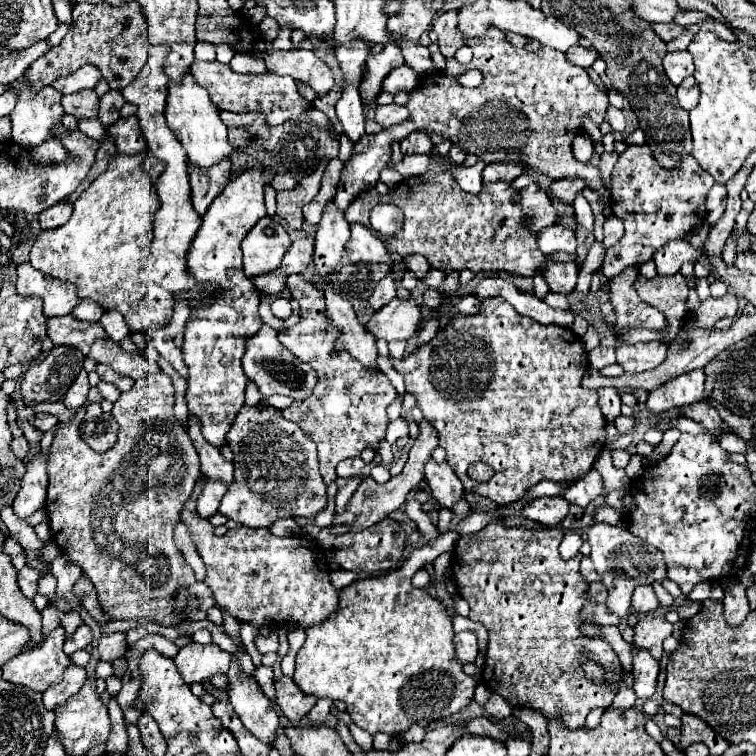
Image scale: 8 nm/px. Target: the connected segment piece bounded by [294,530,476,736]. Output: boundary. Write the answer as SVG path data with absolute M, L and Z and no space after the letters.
M450 530L432 542L414 548L404 560L402 568L382 576L360 578L342 588L336 612L332 612L332 616L328 616L322 624L306 628L306 642L298 652L294 672L294 682L298 688L304 694L346 702L352 722L370 734L384 732L388 736L400 736L412 724L426 728L432 722L466 708L474 698L476 680L464 674L460 662L456 660L452 618L446 614L440 600L436 600L424 588L412 586L414 572L426 564L432 564L442 552L452 550L456 540L458 534Z

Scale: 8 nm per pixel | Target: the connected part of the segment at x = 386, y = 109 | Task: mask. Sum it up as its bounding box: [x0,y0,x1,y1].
[374,104,408,128]

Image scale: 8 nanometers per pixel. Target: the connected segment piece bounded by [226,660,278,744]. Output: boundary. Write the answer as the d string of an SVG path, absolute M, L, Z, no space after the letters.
M238 660L230 662L230 672L226 676L228 696L234 712L258 740L274 744L278 732L278 712L274 710L268 696L262 692L258 682L242 670Z

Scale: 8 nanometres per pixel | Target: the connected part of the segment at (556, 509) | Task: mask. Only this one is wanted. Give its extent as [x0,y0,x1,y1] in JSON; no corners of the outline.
[524,496,568,526]

